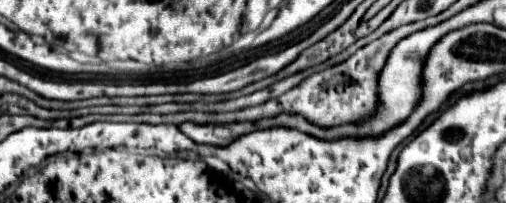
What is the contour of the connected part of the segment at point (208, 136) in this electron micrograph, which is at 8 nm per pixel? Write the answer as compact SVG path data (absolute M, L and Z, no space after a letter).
M186 121L186 123L182 123L182 125L178 125L180 127L180 131L184 133L184 135L188 135L192 141L196 141L196 143L208 143L208 145L218 145L218 137L214 135L214 123L208 123L208 125L198 125L198 123L190 123L190 121Z

